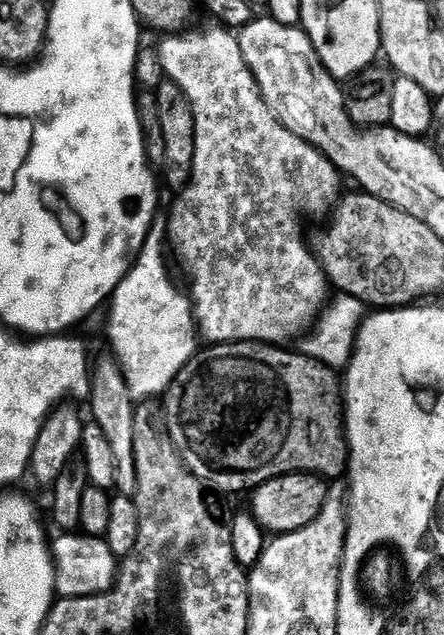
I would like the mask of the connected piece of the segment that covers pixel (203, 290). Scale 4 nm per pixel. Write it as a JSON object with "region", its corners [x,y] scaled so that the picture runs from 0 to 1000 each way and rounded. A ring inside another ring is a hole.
{"region":[[[374,63],[367,72],[360,72],[360,87],[365,98],[365,113],[376,124],[383,124],[410,142],[414,153],[428,164],[430,176],[437,181],[437,205],[439,205],[439,239],[428,252],[423,263],[423,272],[428,272],[428,288],[410,299],[410,307],[392,318],[392,326],[383,331],[383,351],[376,353],[374,362],[383,367],[383,381],[378,375],[378,387],[392,392],[392,400],[401,405],[401,413],[410,417],[414,430],[428,436],[428,469],[437,474],[437,494],[446,499],[446,513],[455,518],[455,526],[466,532],[466,540],[473,542],[516,542],[523,539],[597,539],[613,545],[633,546],[637,542],[653,542],[660,532],[671,532],[680,524],[687,528],[691,521],[700,518],[714,509],[721,496],[727,493],[730,483],[736,480],[739,468],[734,469],[734,457],[739,458],[739,439],[734,430],[725,427],[725,416],[716,411],[709,395],[703,387],[689,383],[689,369],[680,364],[680,348],[687,343],[725,343],[745,335],[759,326],[766,317],[766,304],[761,306],[761,280],[766,282],[766,271],[750,258],[741,255],[736,249],[721,241],[709,230],[696,230],[685,220],[676,220],[655,205],[640,202],[628,195],[626,187],[617,184],[615,176],[599,169],[599,159],[590,156],[590,146],[586,145],[577,126],[568,120],[563,109],[559,107],[554,96],[545,91],[545,83],[536,74],[534,65],[518,63],[518,66],[387,66],[396,63]]]}

